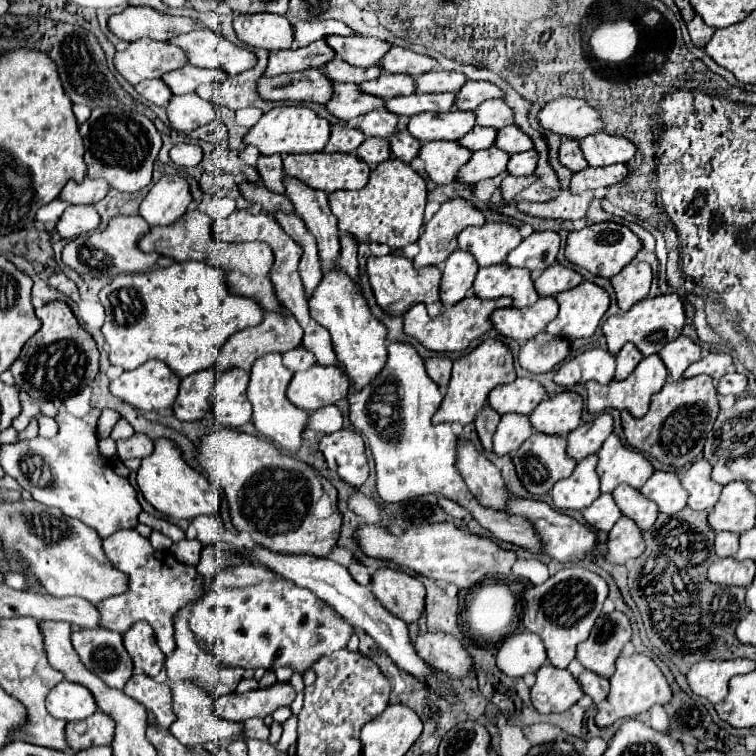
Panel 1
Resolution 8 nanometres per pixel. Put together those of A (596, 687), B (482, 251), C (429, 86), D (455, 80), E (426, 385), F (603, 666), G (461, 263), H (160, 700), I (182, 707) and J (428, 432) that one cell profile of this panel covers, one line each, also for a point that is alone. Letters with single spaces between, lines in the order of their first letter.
A
B
C D
E J
F
G
H
I

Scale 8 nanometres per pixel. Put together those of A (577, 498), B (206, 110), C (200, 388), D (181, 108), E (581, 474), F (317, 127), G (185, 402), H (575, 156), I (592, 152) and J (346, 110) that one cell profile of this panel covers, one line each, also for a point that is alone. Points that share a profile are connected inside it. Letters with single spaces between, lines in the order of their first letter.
A E
B D
C G
F
H
I
J

